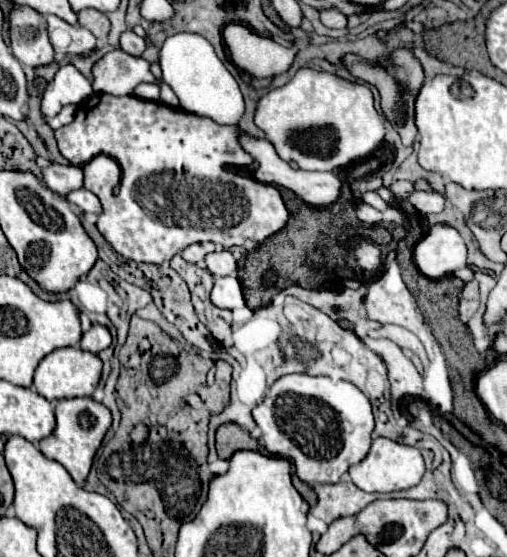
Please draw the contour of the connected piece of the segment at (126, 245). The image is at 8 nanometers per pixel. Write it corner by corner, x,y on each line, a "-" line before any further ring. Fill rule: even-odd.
105,93
89,97
87,103
77,109
75,119
55,131
57,147
71,165
81,167
97,155
107,155
117,161
121,169
121,183
117,185
119,191
109,205
103,205
97,229
121,257
155,265
169,261
185,247
201,241
213,241
225,249
243,245
245,239
251,237
251,229
257,219
261,219
261,241
277,233
287,223
289,215
279,189
273,185
256,185
256,179
246,172
253,163
253,157
243,149
241,135
247,135
247,131
239,125
219,125
209,117
169,107
161,101
145,101
135,95
115,97
-
231,165
240,172
231,171
-
203,179
217,179
233,185
231,191
199,191
199,181
-
237,189
245,199
237,201

